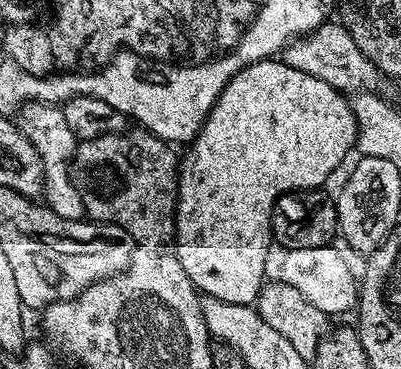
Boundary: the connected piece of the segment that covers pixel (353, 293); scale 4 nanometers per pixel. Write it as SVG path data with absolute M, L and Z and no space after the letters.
M331 245L321 247L301 247L300 249L285 249L272 247L267 250L265 259L267 281L280 281L289 287L297 287L313 307L322 313L334 315L343 313L358 306L358 286L342 255Z

